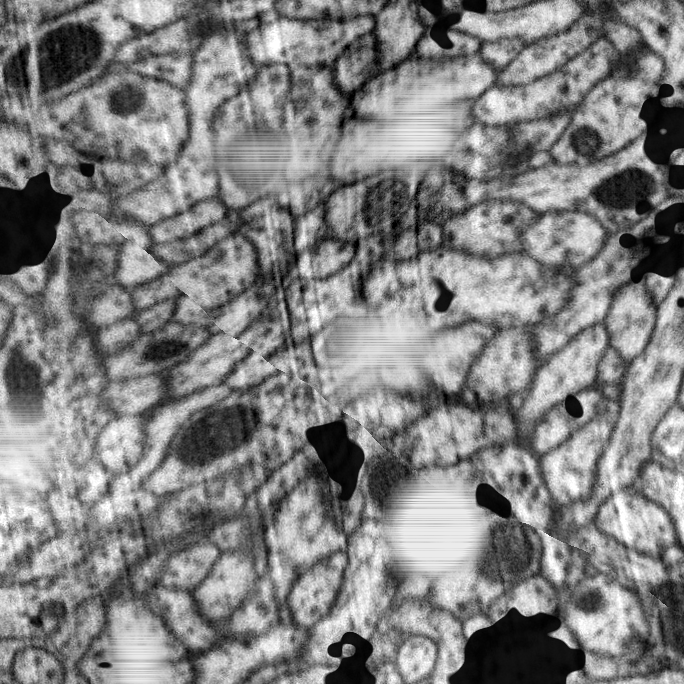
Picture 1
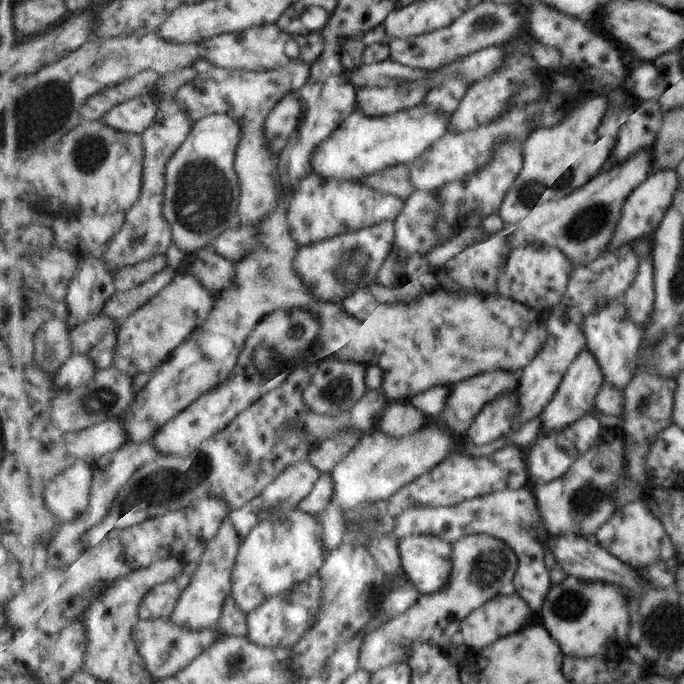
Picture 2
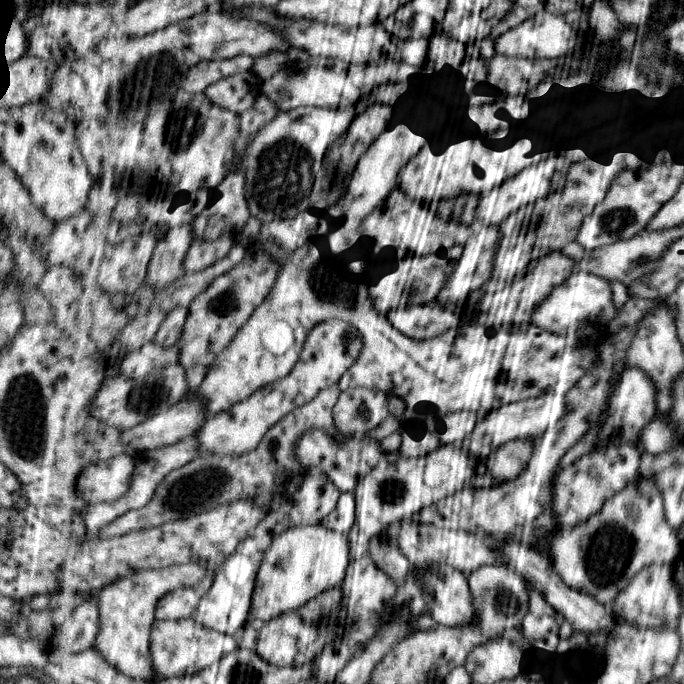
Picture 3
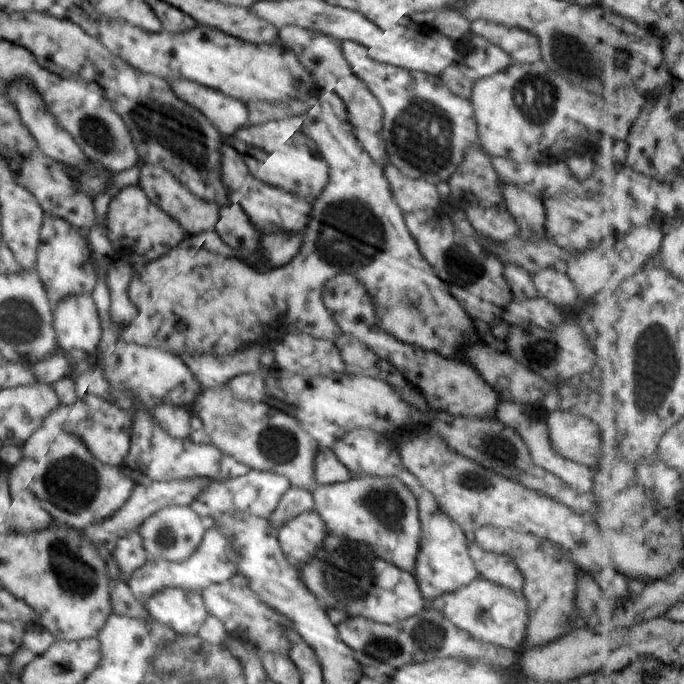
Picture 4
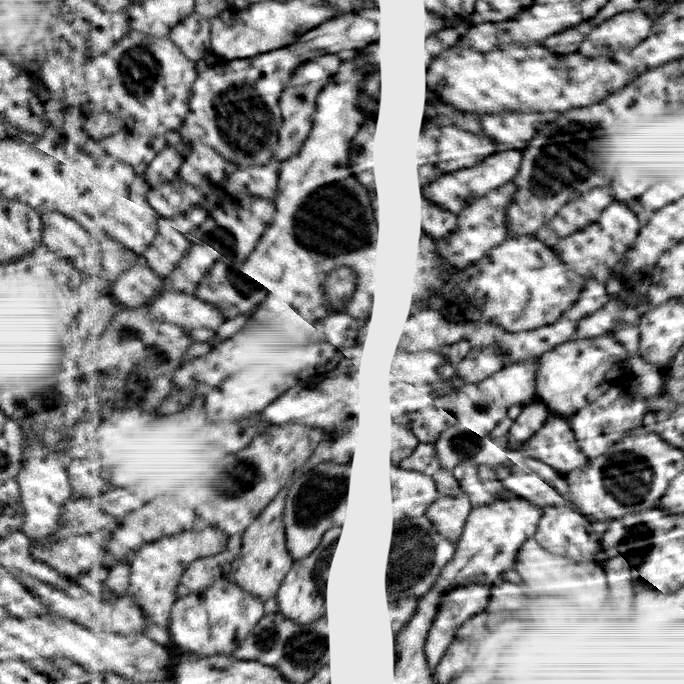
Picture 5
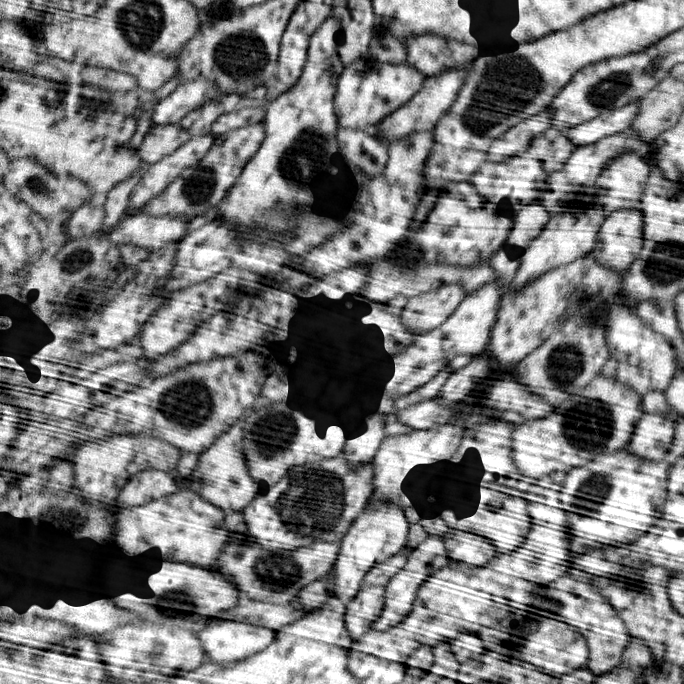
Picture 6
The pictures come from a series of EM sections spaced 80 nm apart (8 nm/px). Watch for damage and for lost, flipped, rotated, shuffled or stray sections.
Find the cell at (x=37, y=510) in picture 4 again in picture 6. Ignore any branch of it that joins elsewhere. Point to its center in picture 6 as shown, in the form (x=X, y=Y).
(x=653, y=439)

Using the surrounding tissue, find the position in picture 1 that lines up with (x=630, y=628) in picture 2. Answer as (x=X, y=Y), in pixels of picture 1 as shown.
(x=652, y=625)

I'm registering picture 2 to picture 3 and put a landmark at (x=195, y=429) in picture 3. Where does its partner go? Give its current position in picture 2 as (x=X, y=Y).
(x=139, y=436)

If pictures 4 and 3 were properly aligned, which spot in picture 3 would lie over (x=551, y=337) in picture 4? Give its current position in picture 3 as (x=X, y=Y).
(x=132, y=384)

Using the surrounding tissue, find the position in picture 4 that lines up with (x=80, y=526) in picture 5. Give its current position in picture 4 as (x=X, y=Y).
(x=622, y=522)

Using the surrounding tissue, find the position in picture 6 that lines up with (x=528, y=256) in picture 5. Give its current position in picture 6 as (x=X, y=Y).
(x=464, y=201)

